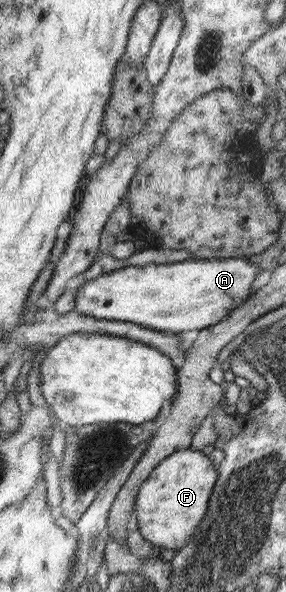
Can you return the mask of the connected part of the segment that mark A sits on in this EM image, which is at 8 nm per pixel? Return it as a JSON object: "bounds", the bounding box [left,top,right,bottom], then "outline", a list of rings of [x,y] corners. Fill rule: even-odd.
{"bounds":[75,258,261,334],"outline":[[[245,258],[190,259],[144,267],[130,265],[86,281],[76,293],[75,310],[99,320],[130,322],[165,334],[201,330],[220,323],[232,310],[241,306],[240,301],[245,301],[251,295],[252,283],[259,273],[261,269]]]}

